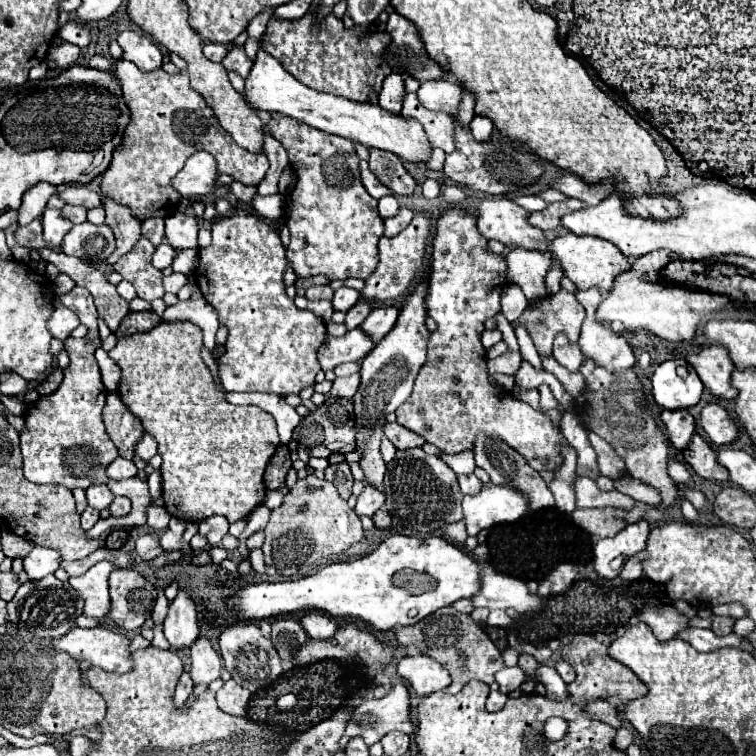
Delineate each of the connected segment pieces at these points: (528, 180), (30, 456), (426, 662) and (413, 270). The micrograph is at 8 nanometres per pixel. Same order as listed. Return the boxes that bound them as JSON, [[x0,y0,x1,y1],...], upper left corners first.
[[445,126,543,196],[21,338,119,490],[397,654,451,696],[361,212,433,302]]

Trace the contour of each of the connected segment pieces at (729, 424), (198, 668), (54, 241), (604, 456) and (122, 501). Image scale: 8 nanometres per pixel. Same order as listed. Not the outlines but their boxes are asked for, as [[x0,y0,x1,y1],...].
[[701,404,737,446],[189,636,223,684],[43,210,69,246],[587,432,625,480],[109,498,131,516]]

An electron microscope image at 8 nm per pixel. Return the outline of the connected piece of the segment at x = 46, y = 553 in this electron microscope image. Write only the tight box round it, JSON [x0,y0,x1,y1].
[23,546,61,580]

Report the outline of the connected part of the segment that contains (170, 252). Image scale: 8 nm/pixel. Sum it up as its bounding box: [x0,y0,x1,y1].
[153,242,177,270]

